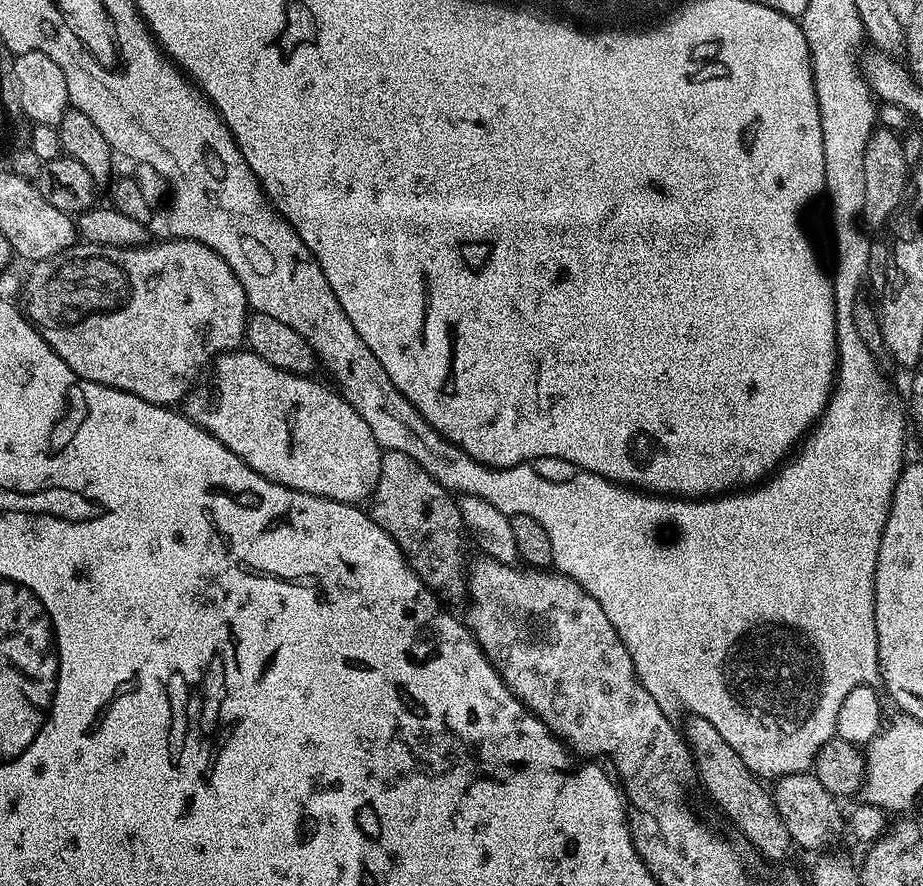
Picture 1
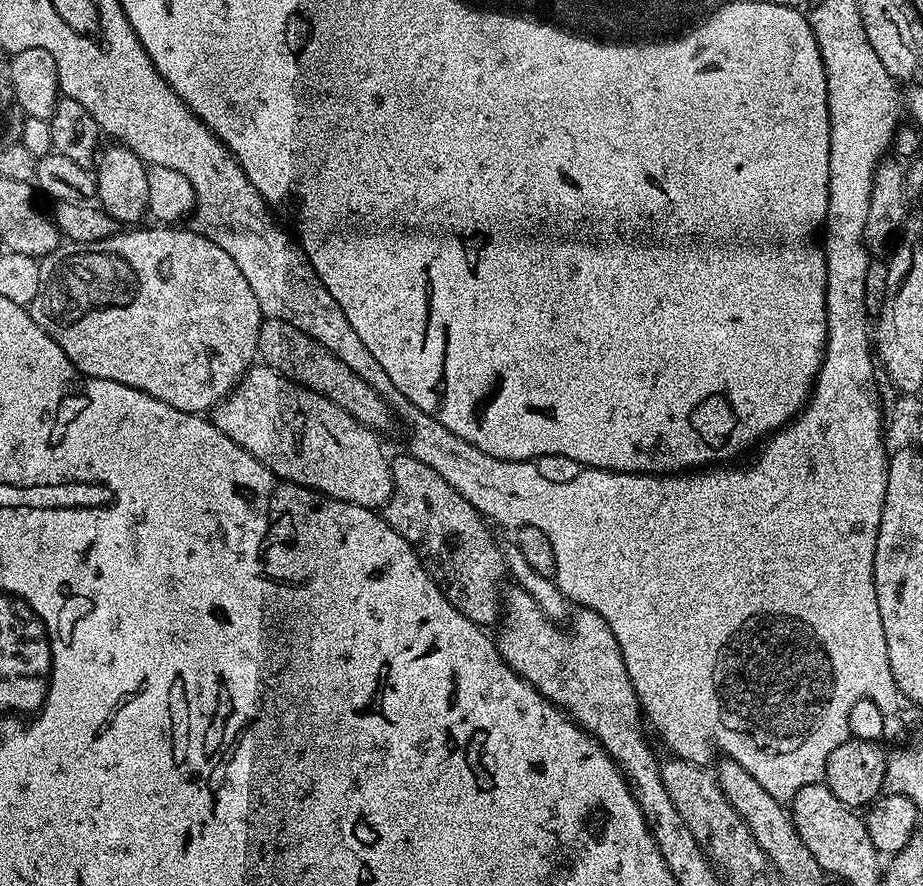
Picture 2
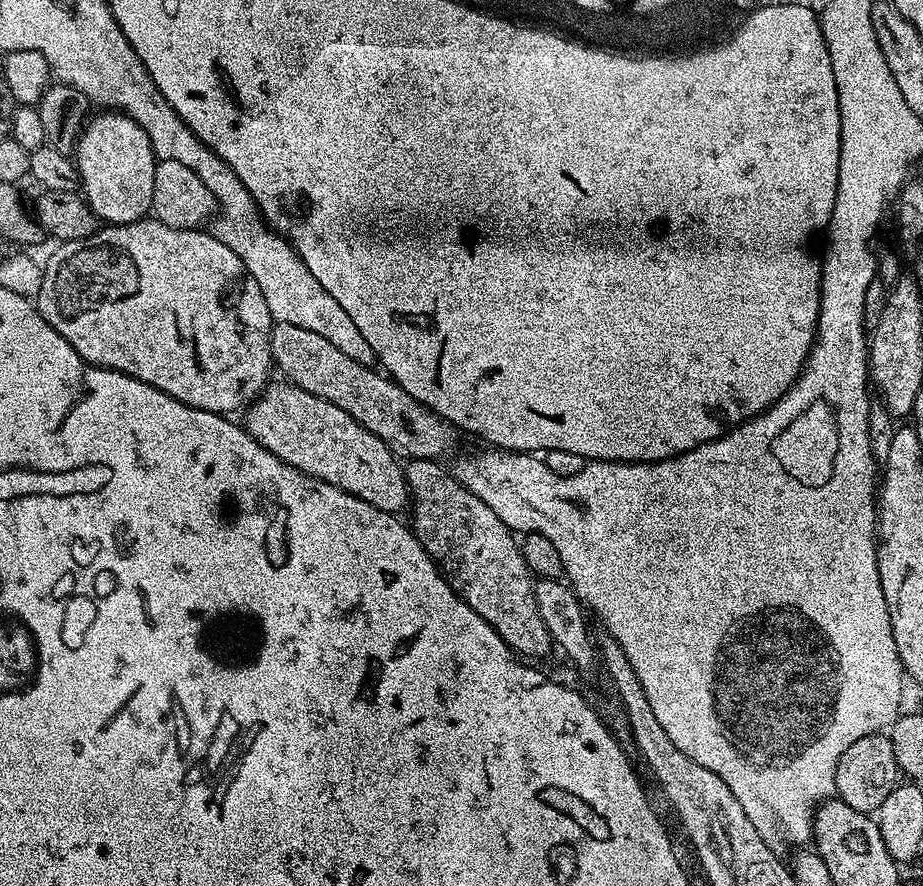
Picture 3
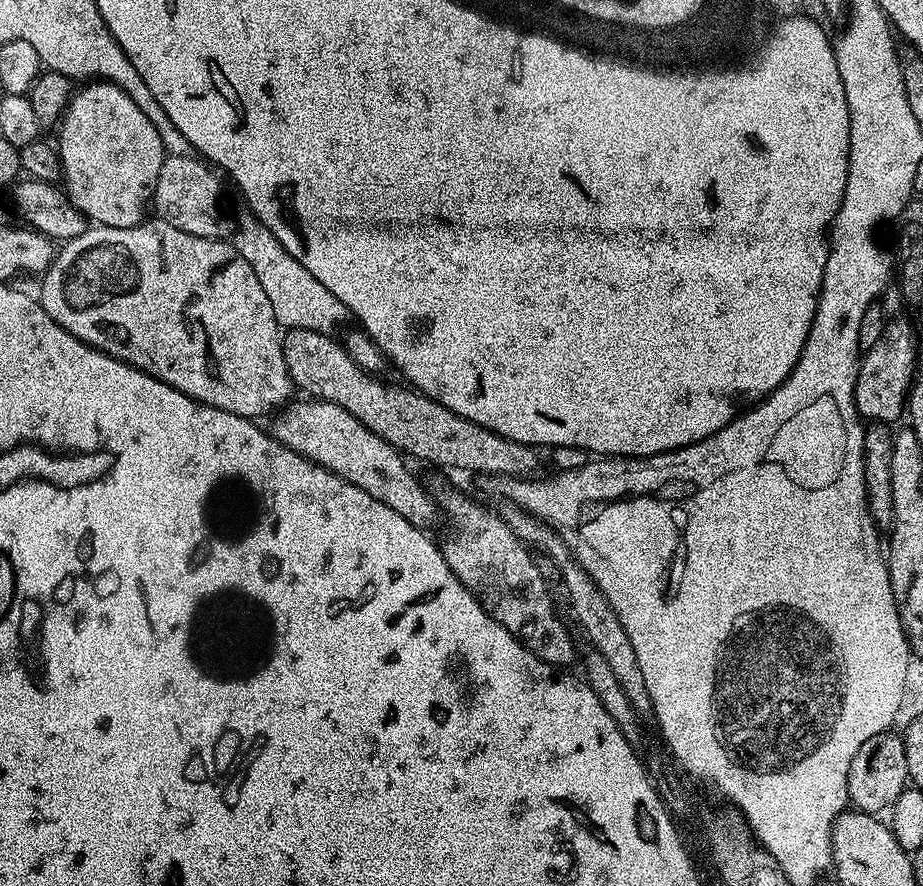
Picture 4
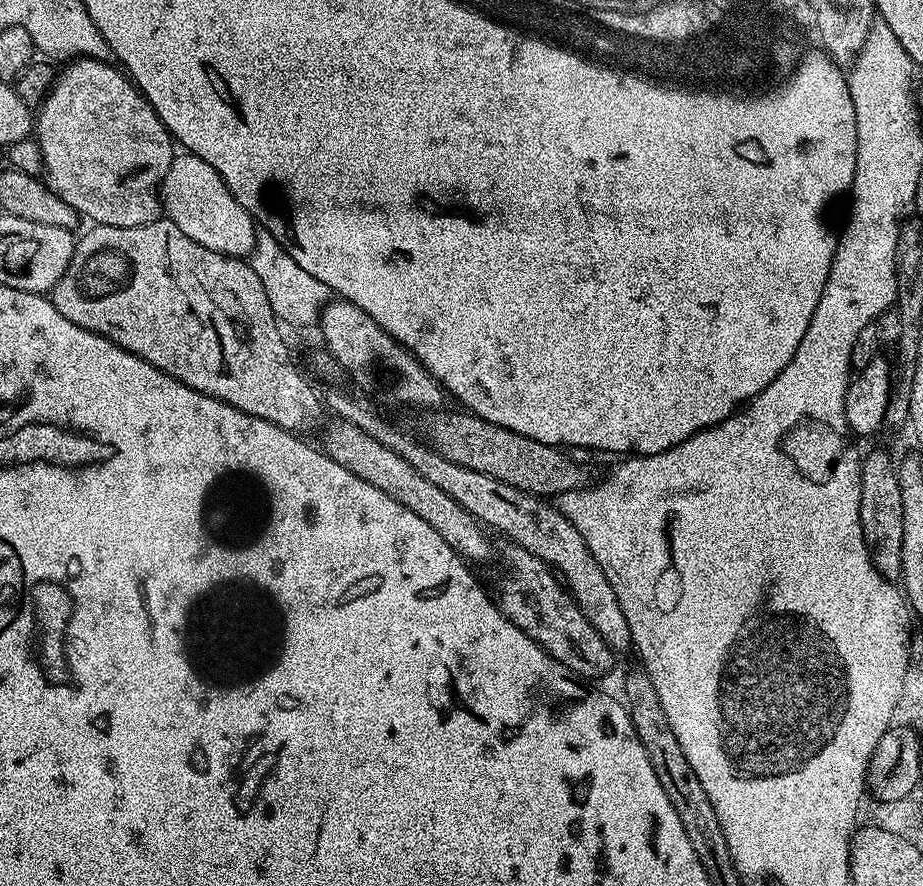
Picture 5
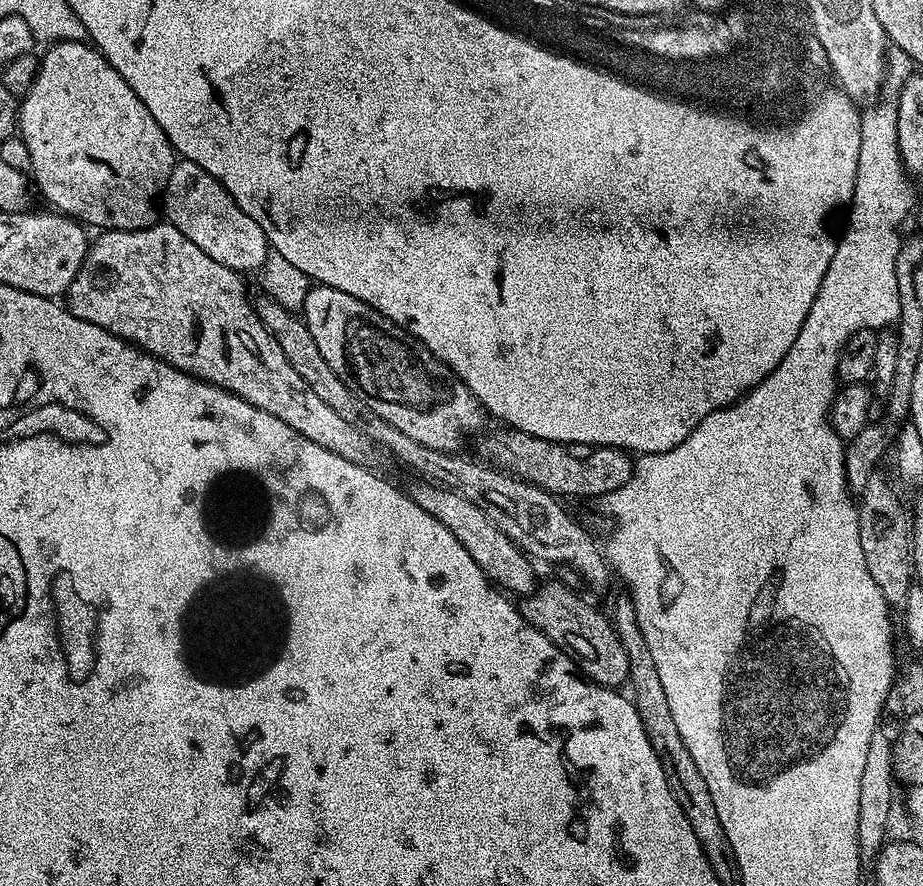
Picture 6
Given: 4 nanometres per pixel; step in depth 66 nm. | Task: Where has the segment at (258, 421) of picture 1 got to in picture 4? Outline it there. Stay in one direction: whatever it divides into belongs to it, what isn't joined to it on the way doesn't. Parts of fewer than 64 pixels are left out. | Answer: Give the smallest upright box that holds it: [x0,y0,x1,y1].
[270,398,442,530]

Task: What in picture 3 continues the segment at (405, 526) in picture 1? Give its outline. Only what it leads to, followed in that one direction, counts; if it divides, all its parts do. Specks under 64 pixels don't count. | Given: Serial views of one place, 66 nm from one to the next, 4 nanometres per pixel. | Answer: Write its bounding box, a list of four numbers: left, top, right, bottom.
[403,460,554,658]

